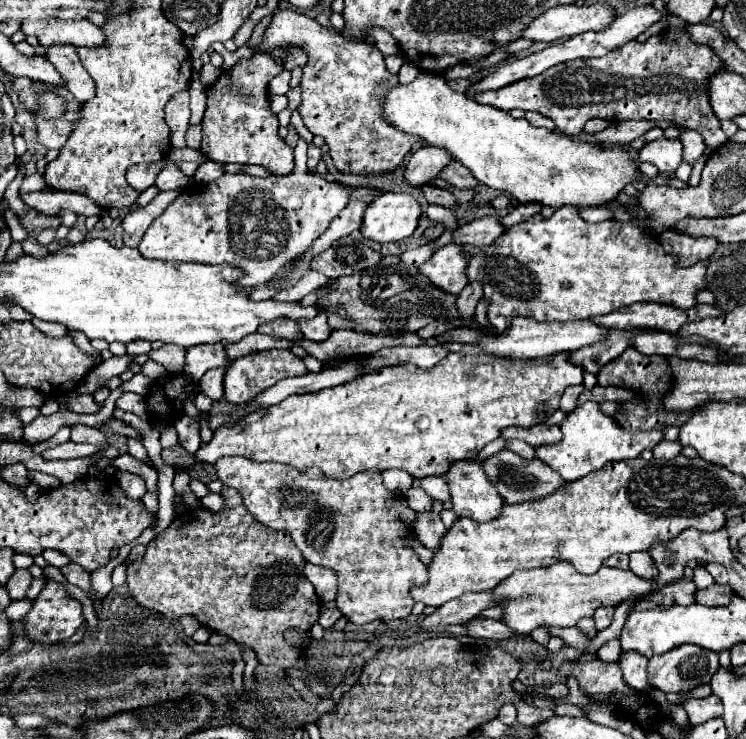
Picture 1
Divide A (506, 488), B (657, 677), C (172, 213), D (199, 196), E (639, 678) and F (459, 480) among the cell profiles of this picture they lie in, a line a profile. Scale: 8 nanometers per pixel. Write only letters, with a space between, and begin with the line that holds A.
A
B
C D
E
F

